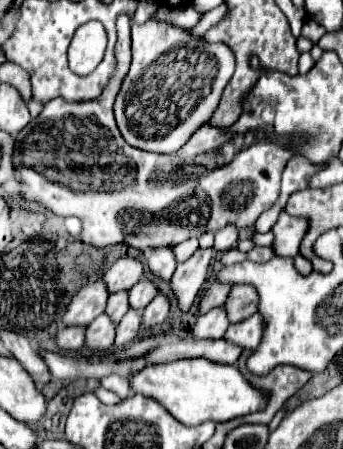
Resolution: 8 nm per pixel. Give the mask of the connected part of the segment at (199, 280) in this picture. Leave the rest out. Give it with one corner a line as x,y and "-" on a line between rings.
199,248
187,262
177,264
177,270
171,278
171,290
177,298
177,306
181,312
187,312
195,302
205,278
211,258
215,256
213,248

